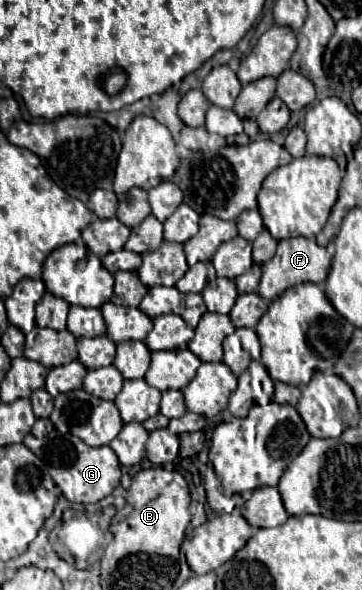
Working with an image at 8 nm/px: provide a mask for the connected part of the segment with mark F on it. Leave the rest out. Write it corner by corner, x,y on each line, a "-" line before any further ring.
308,237
282,239
278,243
278,251
276,251
274,259
270,259
262,265
262,279
260,279
258,293
264,299
276,299
284,289
288,289
288,285
292,287
292,285
306,283
306,281
324,283
328,271
330,271
330,255
314,239
308,239

